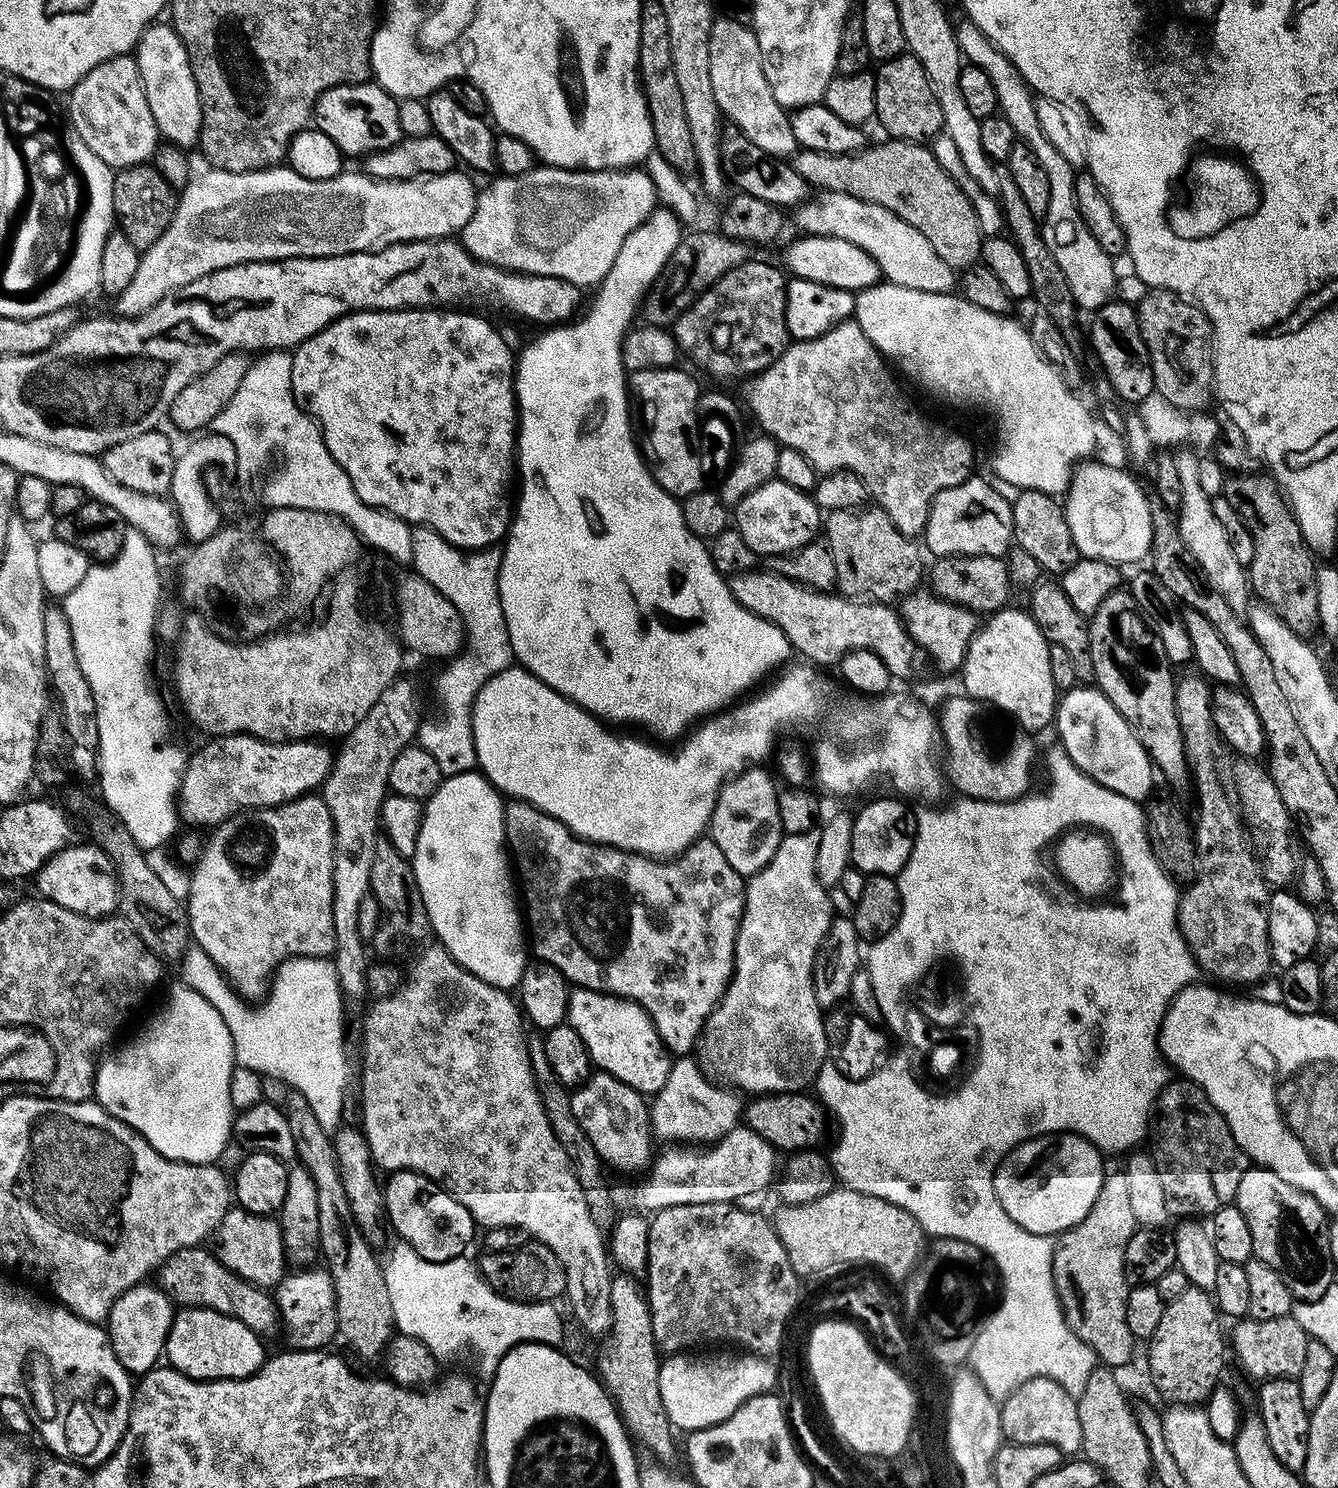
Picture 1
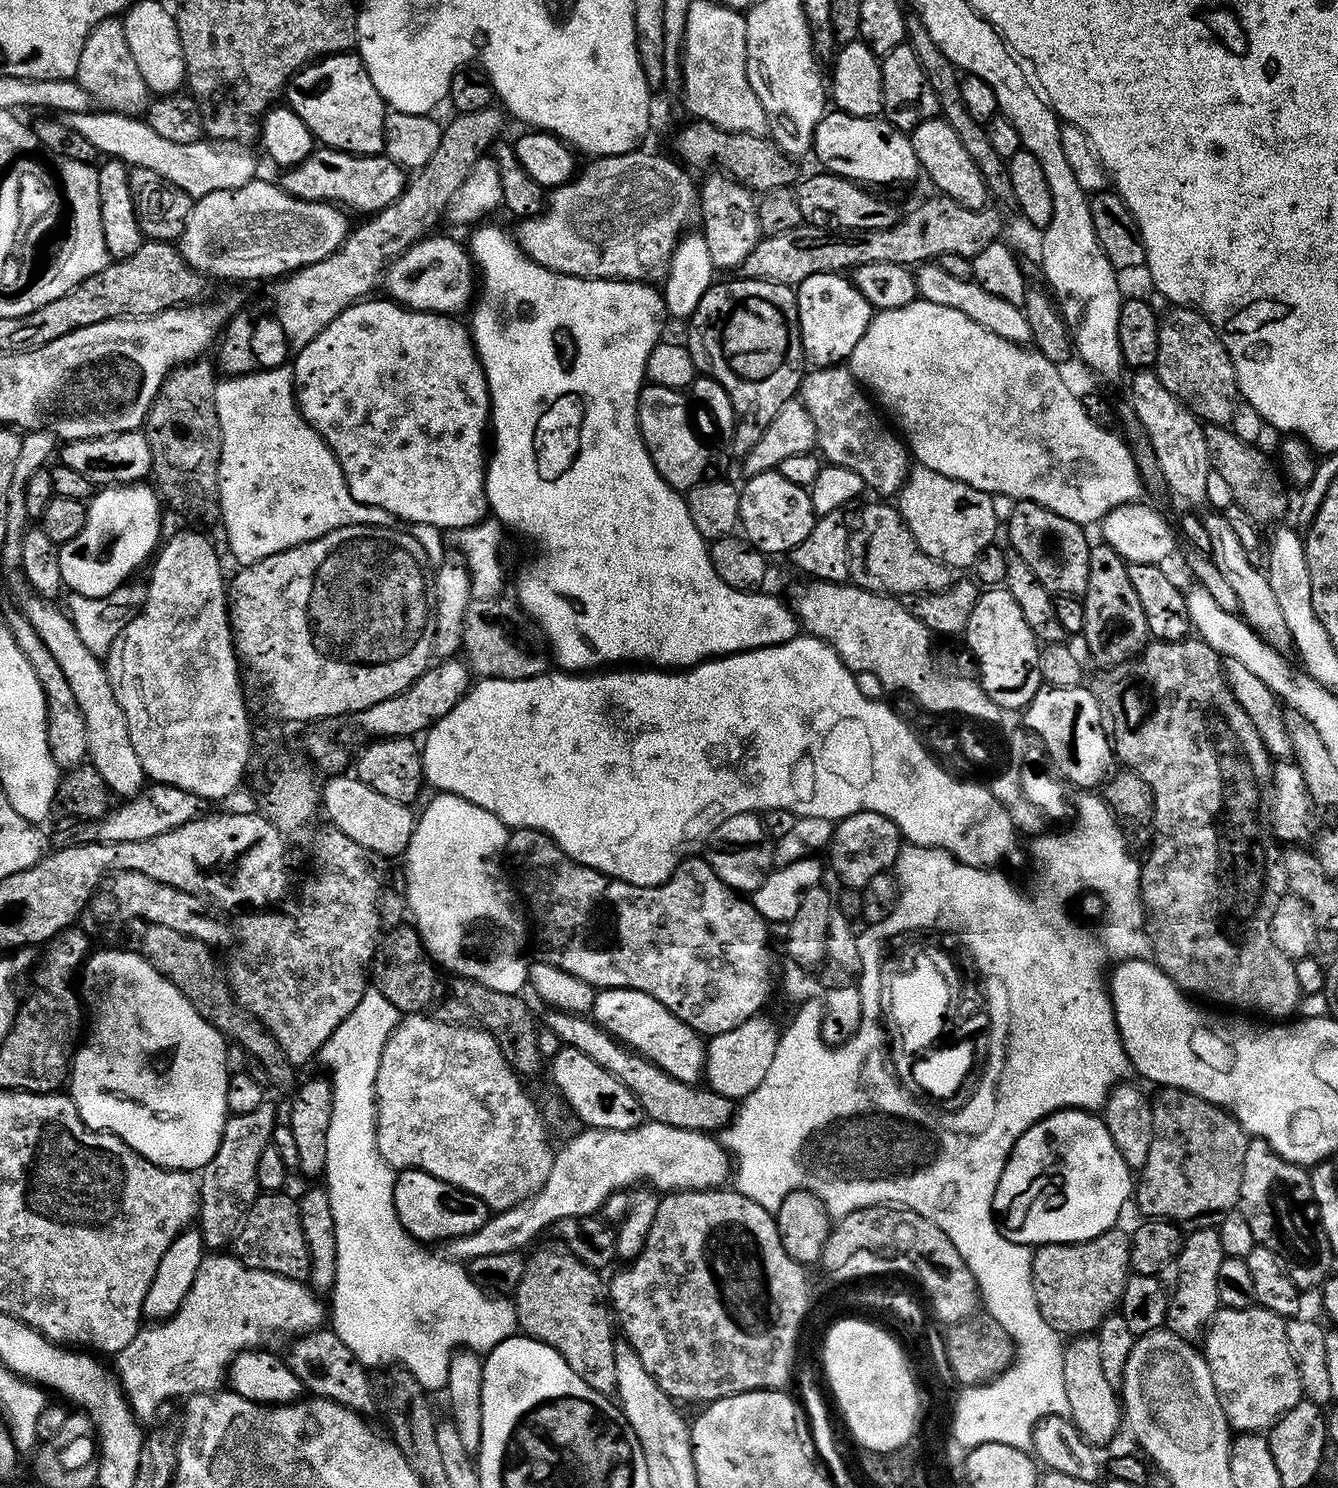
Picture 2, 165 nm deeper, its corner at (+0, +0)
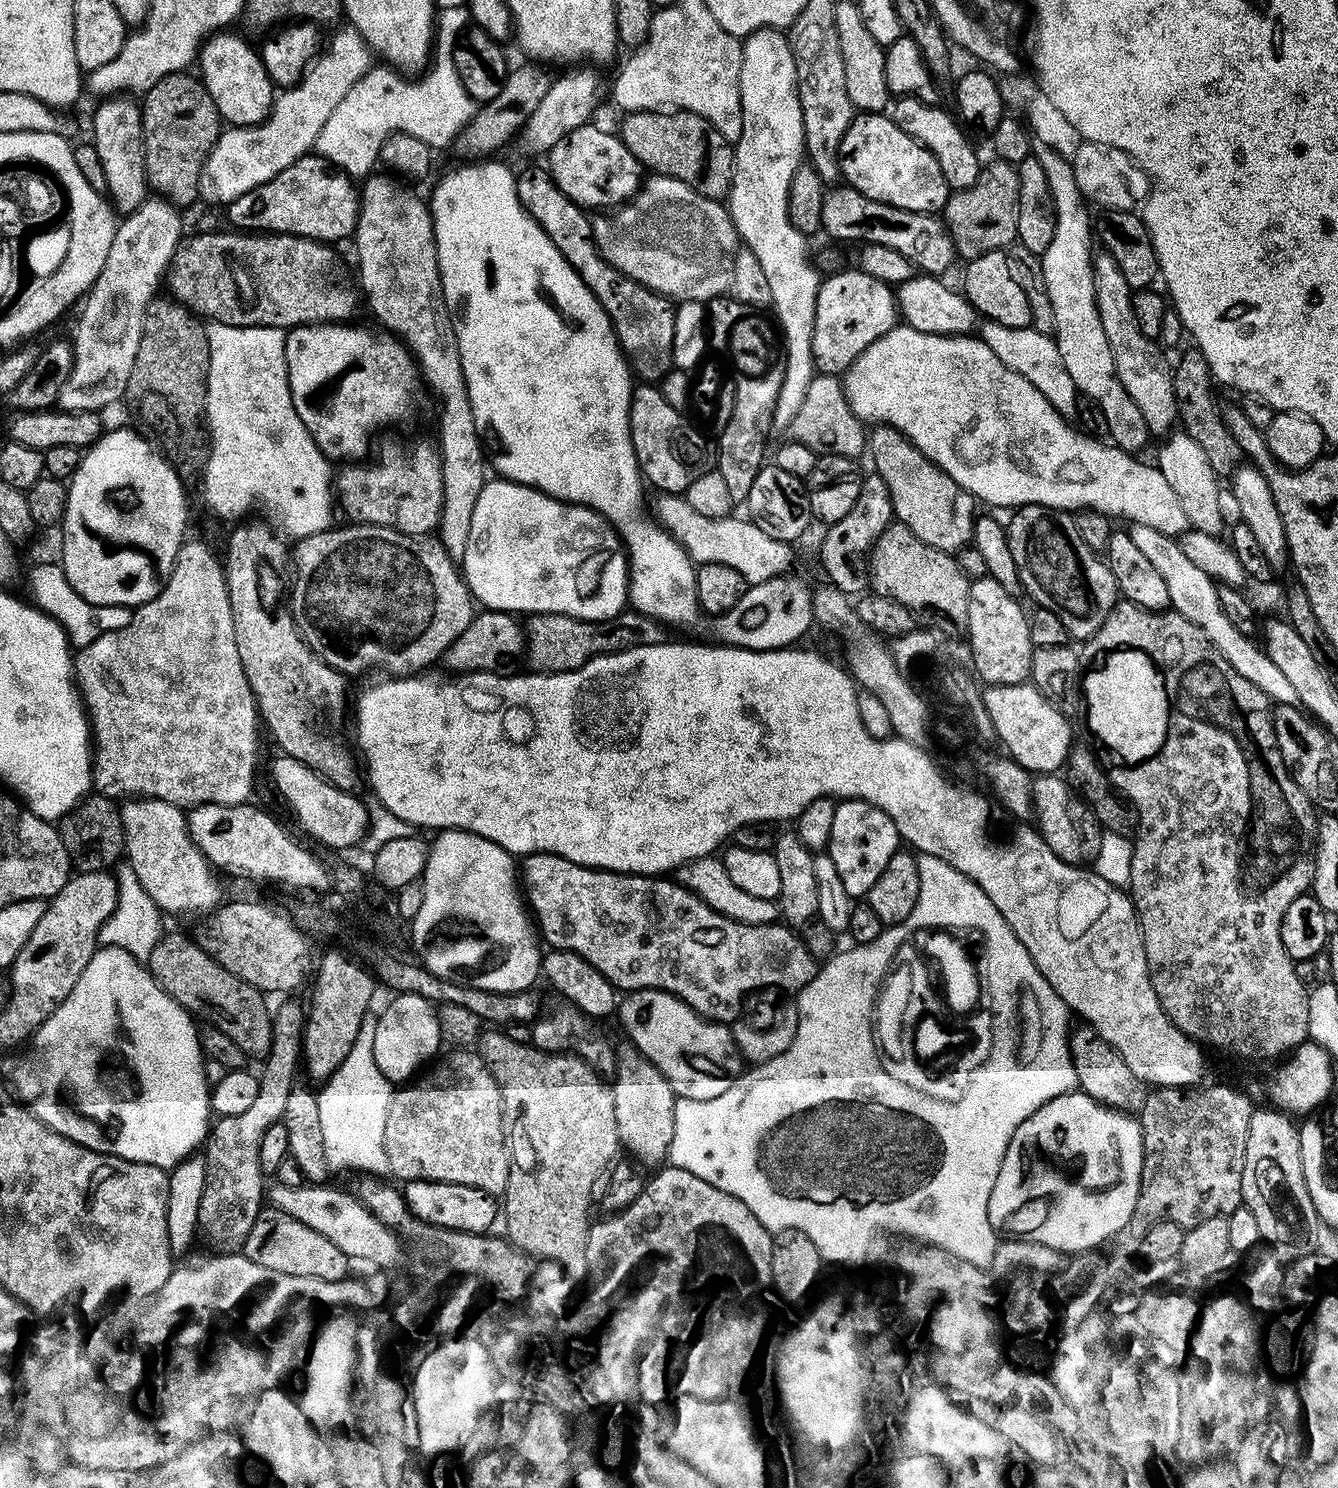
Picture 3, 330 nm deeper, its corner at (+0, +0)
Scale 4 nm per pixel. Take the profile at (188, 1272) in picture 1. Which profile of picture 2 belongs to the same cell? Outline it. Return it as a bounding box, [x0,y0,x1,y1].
[286,1326,372,1413]

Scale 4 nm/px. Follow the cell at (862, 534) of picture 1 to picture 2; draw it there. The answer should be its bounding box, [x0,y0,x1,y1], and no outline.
[848,503,954,598]

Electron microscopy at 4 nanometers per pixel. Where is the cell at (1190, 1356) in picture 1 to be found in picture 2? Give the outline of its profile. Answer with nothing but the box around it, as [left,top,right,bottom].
[1166,1227,1225,1342]

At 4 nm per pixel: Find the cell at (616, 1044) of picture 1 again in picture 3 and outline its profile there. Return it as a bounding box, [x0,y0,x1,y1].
[618,988,746,1100]

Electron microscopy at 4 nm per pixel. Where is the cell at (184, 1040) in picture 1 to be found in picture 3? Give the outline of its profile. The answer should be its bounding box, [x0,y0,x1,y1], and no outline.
[13,947,210,1170]

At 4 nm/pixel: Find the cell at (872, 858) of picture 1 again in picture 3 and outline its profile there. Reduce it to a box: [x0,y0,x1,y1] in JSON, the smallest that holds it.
[826,798,901,898]

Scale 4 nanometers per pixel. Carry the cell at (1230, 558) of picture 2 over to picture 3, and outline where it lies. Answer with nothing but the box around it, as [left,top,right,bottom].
[1158,431,1226,536]

